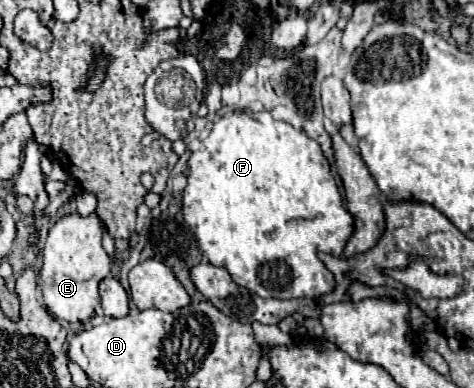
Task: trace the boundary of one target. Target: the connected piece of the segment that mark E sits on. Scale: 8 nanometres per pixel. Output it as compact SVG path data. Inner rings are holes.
M70 213L52 225L42 253L44 261L40 269L40 291L46 309L54 317L68 323L88 323L94 315L94 309L100 303L98 285L112 267L112 261L102 247L102 235L104 223L96 213L88 217Z

